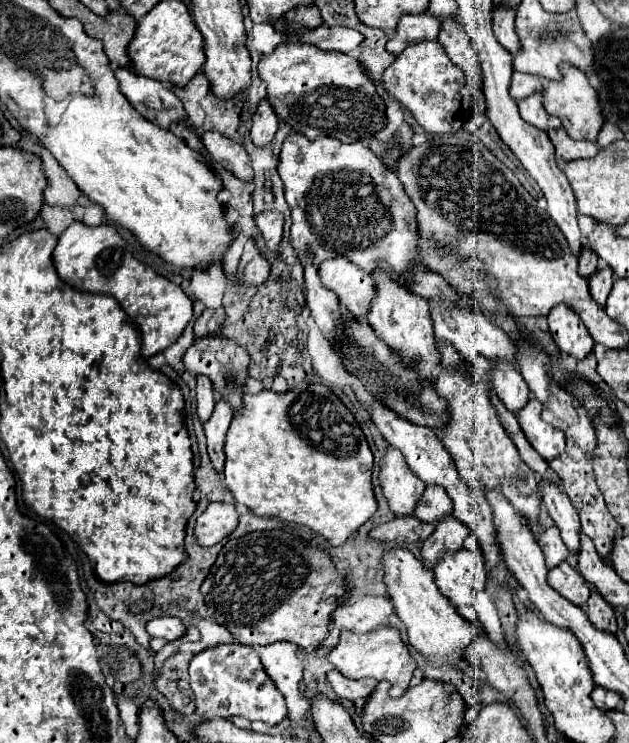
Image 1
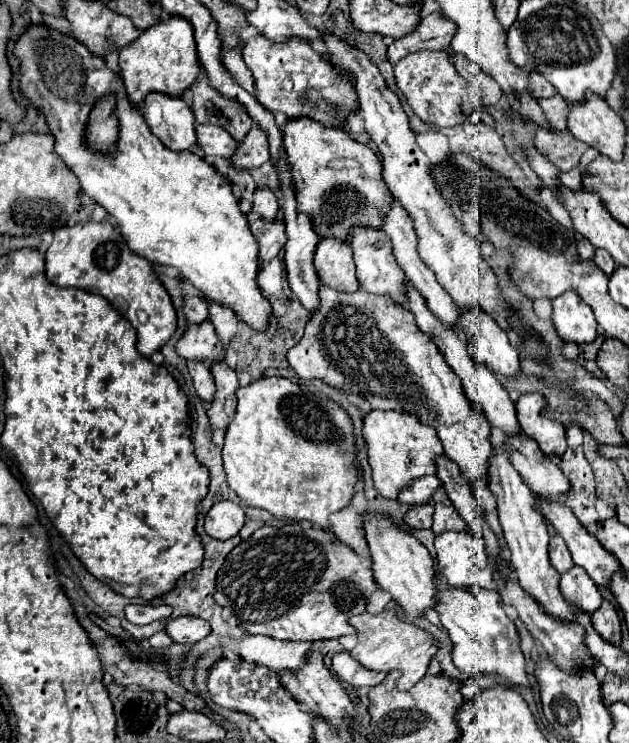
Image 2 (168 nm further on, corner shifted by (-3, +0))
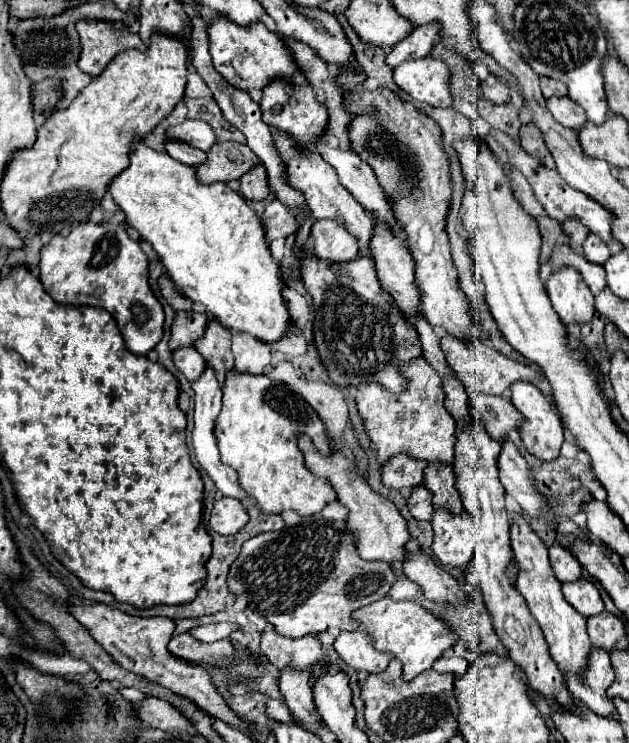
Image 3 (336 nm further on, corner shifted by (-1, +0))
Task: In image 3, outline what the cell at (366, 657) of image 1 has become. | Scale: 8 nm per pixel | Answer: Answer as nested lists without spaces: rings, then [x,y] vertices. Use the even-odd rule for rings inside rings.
[[[384,597],[354,611],[354,619],[358,619],[358,623],[366,627],[366,633],[378,651],[390,653],[392,657],[402,661],[402,677],[406,681],[412,681],[418,673],[430,669],[432,663],[458,639],[444,625],[444,621],[436,619],[414,601],[392,601]]]

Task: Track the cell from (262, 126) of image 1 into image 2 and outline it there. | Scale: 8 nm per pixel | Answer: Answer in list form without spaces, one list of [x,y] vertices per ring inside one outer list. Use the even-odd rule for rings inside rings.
[[[256,125],[250,129],[250,133],[238,143],[236,153],[230,157],[230,167],[244,171],[244,169],[256,169],[268,161],[268,141],[264,141],[264,133],[256,129]]]

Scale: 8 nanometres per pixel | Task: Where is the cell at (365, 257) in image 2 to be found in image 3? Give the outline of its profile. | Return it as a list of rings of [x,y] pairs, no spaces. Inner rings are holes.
[[[274,131],[274,141],[276,141],[276,147],[286,163],[286,173],[288,173],[288,183],[292,187],[296,187],[298,191],[302,191],[306,195],[306,201],[308,201],[308,207],[312,211],[312,217],[318,221],[318,219],[334,219],[338,223],[342,223],[346,227],[346,231],[350,231],[356,241],[358,241],[358,251],[360,251],[360,257],[370,257],[370,237],[374,233],[374,221],[368,217],[366,209],[354,201],[354,197],[350,197],[350,193],[340,185],[334,169],[330,169],[330,165],[326,165],[326,161],[322,161],[322,157],[318,157],[318,153],[312,153],[312,151],[298,151],[292,143],[292,139],[286,135],[286,133],[280,133],[280,131]]]

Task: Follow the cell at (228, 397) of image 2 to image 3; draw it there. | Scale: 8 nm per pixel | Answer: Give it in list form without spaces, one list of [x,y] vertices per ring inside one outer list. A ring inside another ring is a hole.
[[[216,319],[208,323],[208,329],[204,337],[194,345],[200,355],[208,361],[208,365],[214,369],[218,383],[224,385],[228,373],[234,369],[234,357],[230,349],[230,333],[226,327],[222,327]]]

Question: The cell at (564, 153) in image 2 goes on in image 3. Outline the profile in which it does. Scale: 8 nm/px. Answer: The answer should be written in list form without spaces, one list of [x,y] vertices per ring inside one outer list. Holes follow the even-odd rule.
[[[522,125],[522,129],[520,129],[520,145],[528,155],[542,161],[542,165],[546,165],[548,169],[554,169],[554,159],[552,159],[550,151],[548,151],[540,131],[534,125]]]

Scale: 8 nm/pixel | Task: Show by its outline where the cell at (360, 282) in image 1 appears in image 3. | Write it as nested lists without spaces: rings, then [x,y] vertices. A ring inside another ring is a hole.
[[[316,221],[312,225],[314,249],[312,253],[320,261],[346,263],[358,257],[356,239],[336,221]]]

